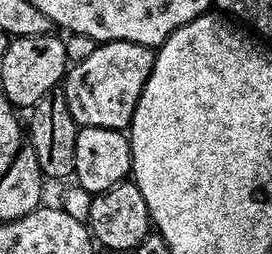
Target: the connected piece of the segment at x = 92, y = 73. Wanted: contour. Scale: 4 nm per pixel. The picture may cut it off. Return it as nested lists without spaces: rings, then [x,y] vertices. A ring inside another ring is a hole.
[[[109,40],[96,46],[85,62],[68,71],[61,85],[63,97],[69,102],[69,114],[73,114],[75,123],[85,128],[126,129],[154,61],[155,52],[137,42]]]

